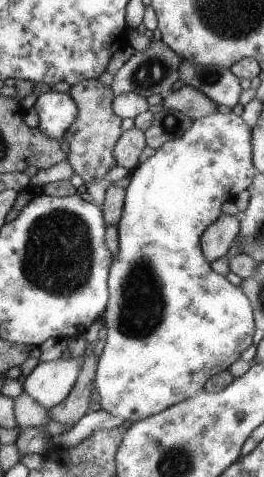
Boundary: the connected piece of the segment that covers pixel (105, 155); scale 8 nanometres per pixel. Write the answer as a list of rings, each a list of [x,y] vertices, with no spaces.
[[[88,79],[71,87],[70,96],[78,106],[78,115],[66,132],[67,138],[64,142],[69,165],[74,173],[85,180],[85,184],[104,179],[117,164],[114,148],[124,134],[121,129],[122,118],[114,112],[114,92],[97,79]]]

